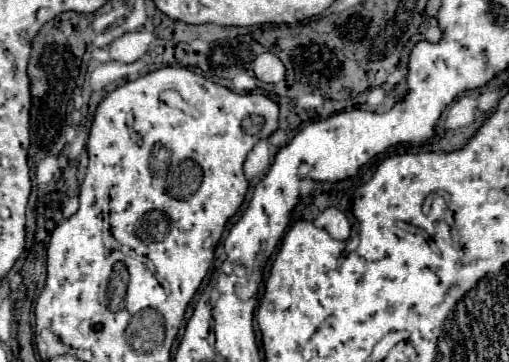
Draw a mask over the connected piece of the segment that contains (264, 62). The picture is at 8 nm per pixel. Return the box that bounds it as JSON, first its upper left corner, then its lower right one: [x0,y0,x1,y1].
[254,54,284,84]

